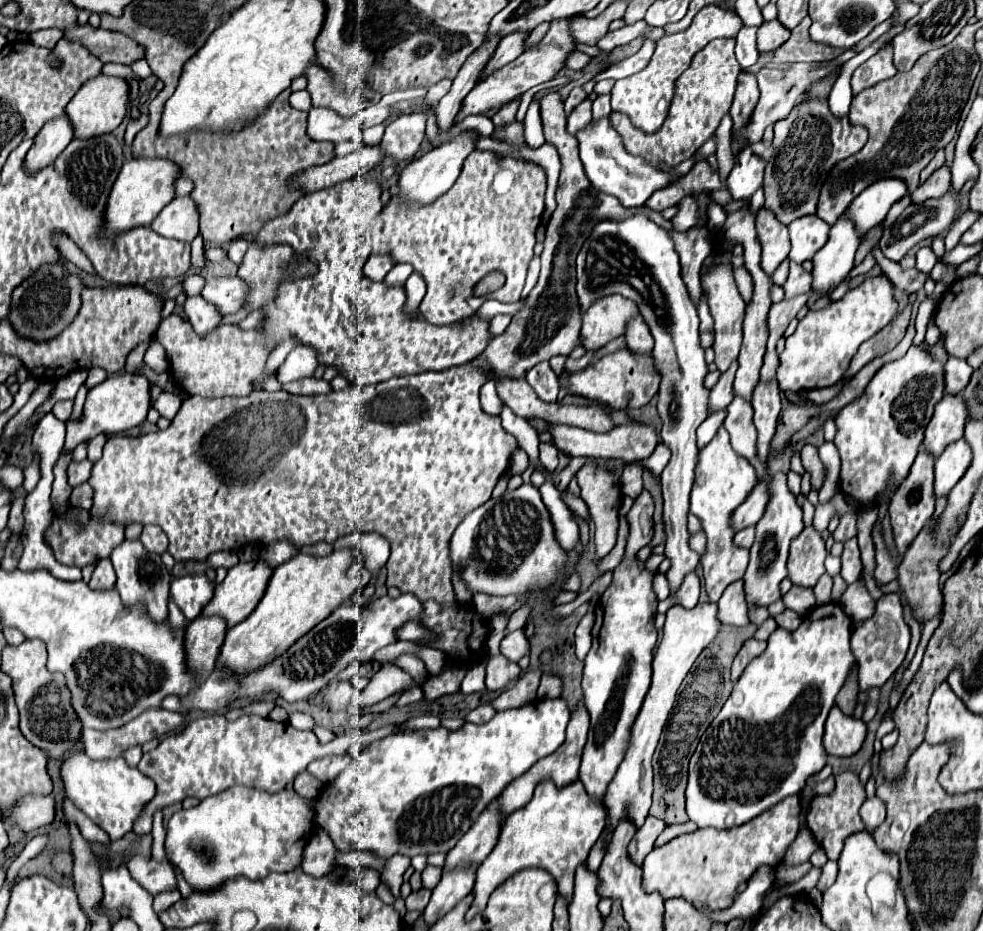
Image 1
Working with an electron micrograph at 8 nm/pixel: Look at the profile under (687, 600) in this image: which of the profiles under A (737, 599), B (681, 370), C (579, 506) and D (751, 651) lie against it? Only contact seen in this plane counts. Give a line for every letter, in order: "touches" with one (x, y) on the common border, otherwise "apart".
A: apart
B: touches (681, 582)
C: apart
D: apart

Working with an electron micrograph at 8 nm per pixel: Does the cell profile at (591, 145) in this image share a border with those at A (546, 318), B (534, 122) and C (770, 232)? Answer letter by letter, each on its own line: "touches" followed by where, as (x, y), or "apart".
A: touches (595, 187)
B: apart
C: apart

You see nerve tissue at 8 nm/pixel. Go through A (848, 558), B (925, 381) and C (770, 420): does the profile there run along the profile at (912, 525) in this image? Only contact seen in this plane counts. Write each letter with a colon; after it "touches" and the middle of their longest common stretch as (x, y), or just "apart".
A: apart
B: touches (907, 472)
C: apart

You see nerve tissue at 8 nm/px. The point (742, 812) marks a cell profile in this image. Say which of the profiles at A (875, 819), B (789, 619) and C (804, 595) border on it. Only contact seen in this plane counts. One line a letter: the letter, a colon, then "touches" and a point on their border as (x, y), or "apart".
A: apart
B: touches (791, 630)
C: touches (810, 611)

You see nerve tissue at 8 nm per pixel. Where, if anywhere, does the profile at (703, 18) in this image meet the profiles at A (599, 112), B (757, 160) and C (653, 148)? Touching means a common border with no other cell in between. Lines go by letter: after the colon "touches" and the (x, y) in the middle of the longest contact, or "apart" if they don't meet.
A: touches (610, 102)
B: apart
C: touches (676, 81)

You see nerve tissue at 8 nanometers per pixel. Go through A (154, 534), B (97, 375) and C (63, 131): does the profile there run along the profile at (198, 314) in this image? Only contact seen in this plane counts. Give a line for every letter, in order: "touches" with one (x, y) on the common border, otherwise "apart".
A: apart
B: apart
C: apart

